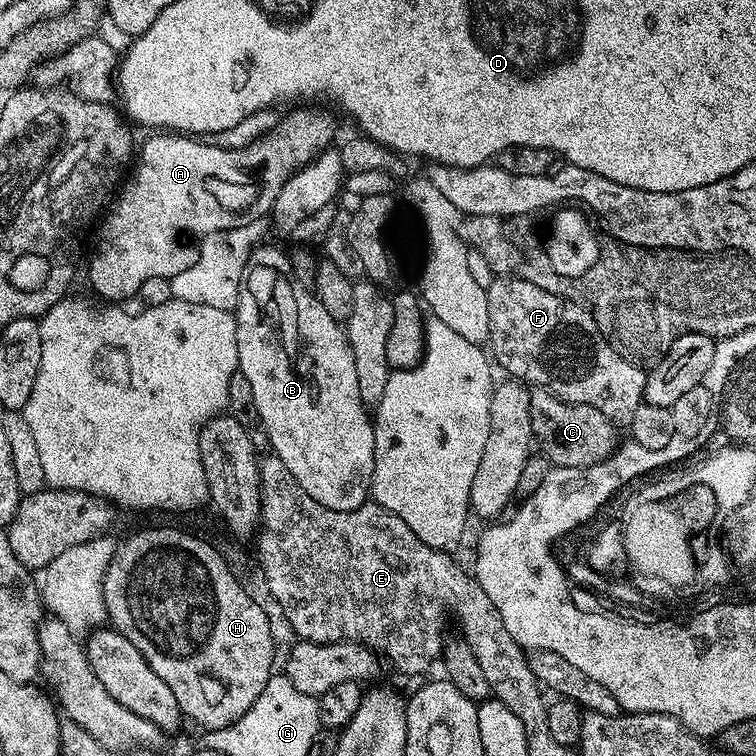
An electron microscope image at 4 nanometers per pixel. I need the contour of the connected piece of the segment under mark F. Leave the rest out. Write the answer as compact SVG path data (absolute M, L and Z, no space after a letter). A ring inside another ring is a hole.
M496 276L492 281L487 281L486 306L490 310L487 343L492 344L491 359L497 365L500 363L509 377L528 386L547 388L571 404L594 406L594 410L602 410L602 414L606 414L606 418L617 426L631 425L638 406L644 403L645 369L626 362L626 358L610 347L608 339L600 333L583 304L550 294L538 286L535 279L520 279L516 276Z

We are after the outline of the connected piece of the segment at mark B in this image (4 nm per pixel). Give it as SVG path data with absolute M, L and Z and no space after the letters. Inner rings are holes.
M257 246L250 253L247 262L239 273L239 292L234 309L236 318L236 337L238 338L239 372L246 374L246 382L254 390L254 406L258 406L260 426L268 436L268 448L278 458L282 458L282 466L290 470L290 474L314 498L314 502L322 502L330 510L358 510L363 504L369 503L374 474L374 420L369 409L362 402L362 394L358 394L358 374L354 371L354 354L348 345L345 329L330 314L326 314L326 306L311 288L304 288L292 275L292 258L287 251L280 248L263 248Z

